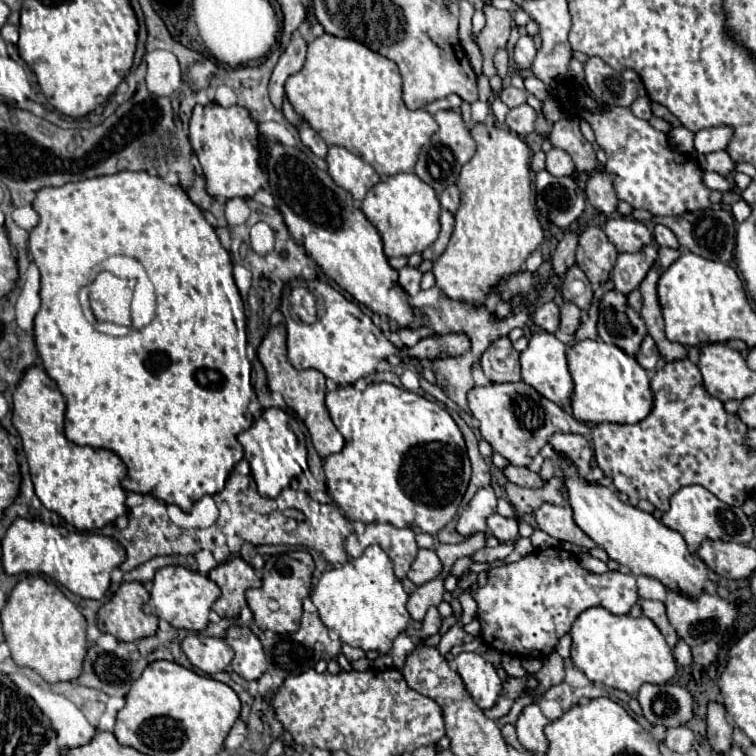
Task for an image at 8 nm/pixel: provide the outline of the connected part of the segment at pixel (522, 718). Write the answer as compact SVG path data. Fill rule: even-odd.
M538 702L534 704L528 704L520 714L518 714L518 720L516 720L516 734L518 734L518 740L520 744L536 754L536 752L546 752L548 750L548 740L544 736L544 726L548 724L550 720L542 714Z

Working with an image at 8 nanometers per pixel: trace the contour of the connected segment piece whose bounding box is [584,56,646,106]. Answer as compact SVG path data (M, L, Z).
M588 58L584 72L592 94L608 106L630 106L638 96L646 96L640 80L624 80L622 74L608 66L602 58Z

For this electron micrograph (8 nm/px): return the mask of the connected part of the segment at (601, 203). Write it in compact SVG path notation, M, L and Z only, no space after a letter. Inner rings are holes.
M598 172L596 176L592 176L586 184L586 196L588 196L588 202L596 210L604 212L606 216L614 214L618 198L616 198L616 192L612 188L612 178L608 174Z

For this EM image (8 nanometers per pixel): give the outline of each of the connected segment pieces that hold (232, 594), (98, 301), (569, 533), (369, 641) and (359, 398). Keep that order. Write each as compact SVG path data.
M234 558L230 562L218 564L208 578L216 582L222 590L222 596L214 602L212 610L218 612L222 618L234 618L238 616L240 608L246 606L244 592L246 588L260 588L262 580L256 576L254 568L244 562L242 558Z
M108 270L96 274L96 278L88 284L94 318L98 322L114 322L130 328L132 326L130 302L134 286L136 286L134 278L124 280Z
M542 504L536 512L536 524L540 530L550 534L552 538L560 542L570 542L582 548L596 548L596 542L590 540L574 522L572 508L570 506L554 506L554 504Z
M368 546L362 556L324 572L312 590L312 602L318 608L320 620L334 630L342 642L362 648L364 652L376 650L388 654L392 640L410 624L410 612L406 610L408 592L394 576L392 560L380 546Z
M386 382L368 384L364 392L358 392L354 386L338 386L336 390L332 390L332 392L326 394L326 406L328 406L328 412L332 416L334 426L338 428L338 432L346 440L342 452L332 454L332 456L328 456L324 460L324 472L326 472L326 478L328 478L328 494L336 500L336 504L340 506L340 510L346 514L346 518L350 522L364 522L364 524L370 524L370 522L388 522L388 524L392 524L396 528L418 528L420 532L428 532L428 534L434 536L448 522L454 520L454 516L458 512L458 506L462 502L462 496L466 492L468 480L470 480L470 460L468 460L468 454L466 454L466 444L464 444L464 438L462 438L460 428L456 426L454 418L444 408L440 408L436 402L426 400L424 396L418 396L414 392L408 392L404 388L398 388L398 386L386 384Z

